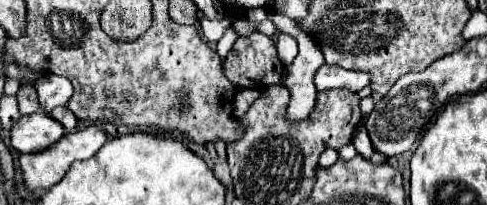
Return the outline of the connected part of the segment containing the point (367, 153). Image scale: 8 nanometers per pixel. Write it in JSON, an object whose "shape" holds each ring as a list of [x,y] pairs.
{"shape":[[[362,125],[356,129],[356,133],[354,133],[354,137],[352,137],[352,145],[356,147],[358,155],[360,155],[360,157],[364,155],[368,161],[372,161],[374,157],[378,157],[378,153],[376,153],[374,147],[372,147],[372,141],[368,139],[368,133],[366,133],[366,129],[364,129]]]}

